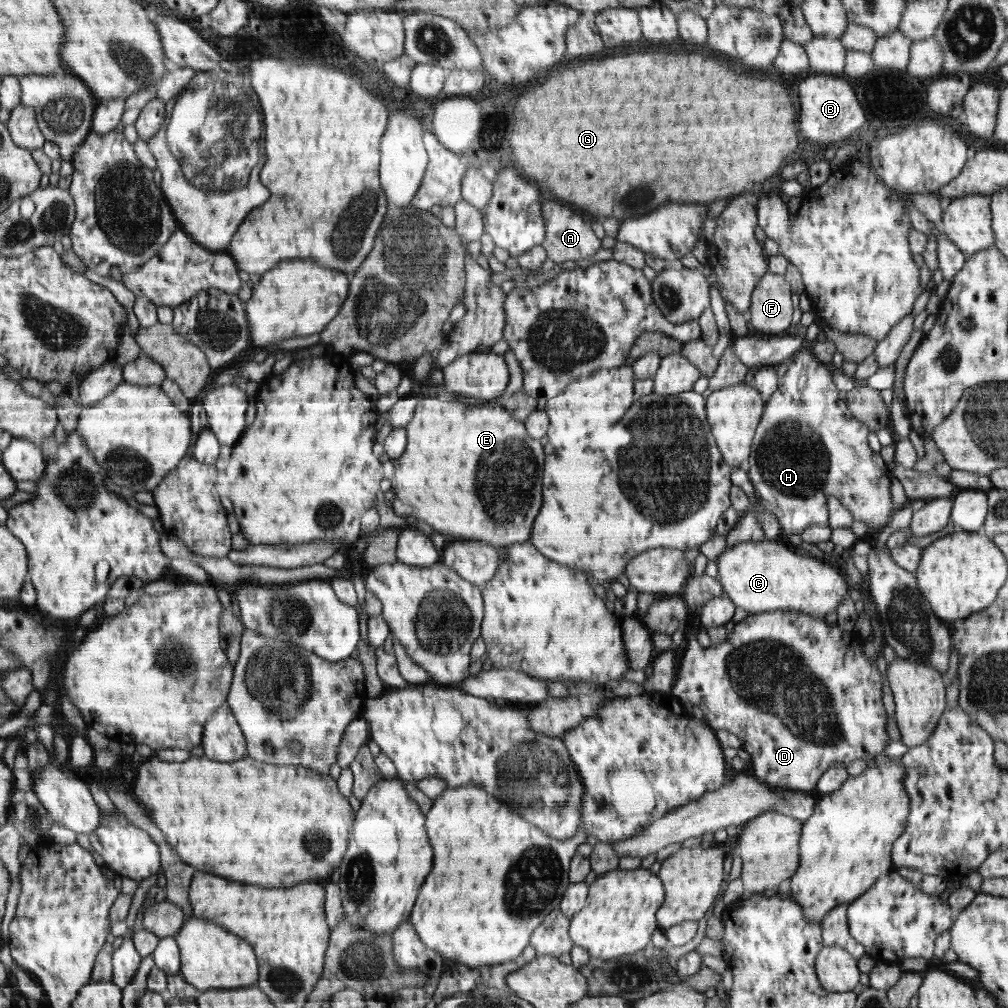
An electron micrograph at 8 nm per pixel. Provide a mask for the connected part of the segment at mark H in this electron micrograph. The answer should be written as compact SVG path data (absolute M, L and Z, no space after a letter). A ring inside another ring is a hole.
M806 344L790 360L786 373L779 379L779 387L765 402L752 441L747 475L753 484L757 508L771 512L779 520L785 535L800 534L813 525L828 525L828 496L838 498L842 506L852 513L854 521L868 524L869 530L877 535L882 533L892 519L891 471L880 453L872 451L868 445L869 428L852 416L847 401L841 400L838 392L831 372L824 363L812 356L810 345Z

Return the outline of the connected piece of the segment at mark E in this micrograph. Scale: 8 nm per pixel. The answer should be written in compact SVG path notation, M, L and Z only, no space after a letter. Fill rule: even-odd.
M420 396L413 414L405 426L407 445L402 453L402 456L393 459L392 473L394 478L394 485L396 495L400 498L400 502L404 506L410 508L410 514L428 522L434 530L440 530L444 534L448 534L446 538L453 539L453 541L480 541L494 548L510 547L516 542L527 542L530 539L530 532L533 532L532 524L535 523L534 518L543 504L543 480L542 468L544 468L544 448L538 442L538 439L531 437L528 430L525 428L525 423L519 421L514 417L504 406L502 406L496 399L490 401L479 402L479 404L466 404L457 400L450 400L446 398Z

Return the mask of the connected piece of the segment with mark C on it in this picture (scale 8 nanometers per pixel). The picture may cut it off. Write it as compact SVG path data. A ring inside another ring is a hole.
M772 541L727 546L718 558L717 566L723 592L736 607L749 614L798 611L823 620L828 612L836 611L842 601L851 598L846 578L826 561L798 556L791 548Z

